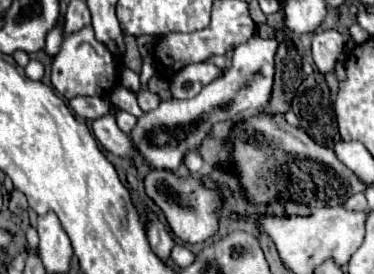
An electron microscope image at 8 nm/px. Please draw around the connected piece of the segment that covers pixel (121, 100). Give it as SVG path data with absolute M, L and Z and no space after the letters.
M126 87L114 89L114 93L110 95L110 101L112 101L114 105L118 105L120 109L124 109L124 111L132 113L134 117L140 117L140 115L144 115L144 113L142 113L142 109L138 107L138 101L136 101L136 93L128 91Z

